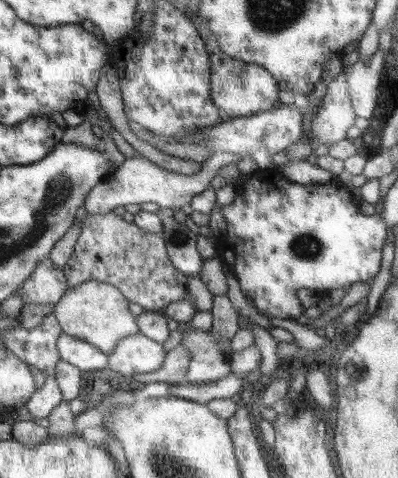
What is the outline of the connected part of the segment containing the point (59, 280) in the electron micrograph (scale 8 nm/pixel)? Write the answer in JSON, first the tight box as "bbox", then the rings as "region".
{"bbox":[16,257,68,305],"region":[[[47,257],[36,265],[32,275],[24,281],[21,289],[16,295],[20,295],[24,305],[55,305],[68,289],[68,278],[61,267],[51,263],[51,258]]]}

